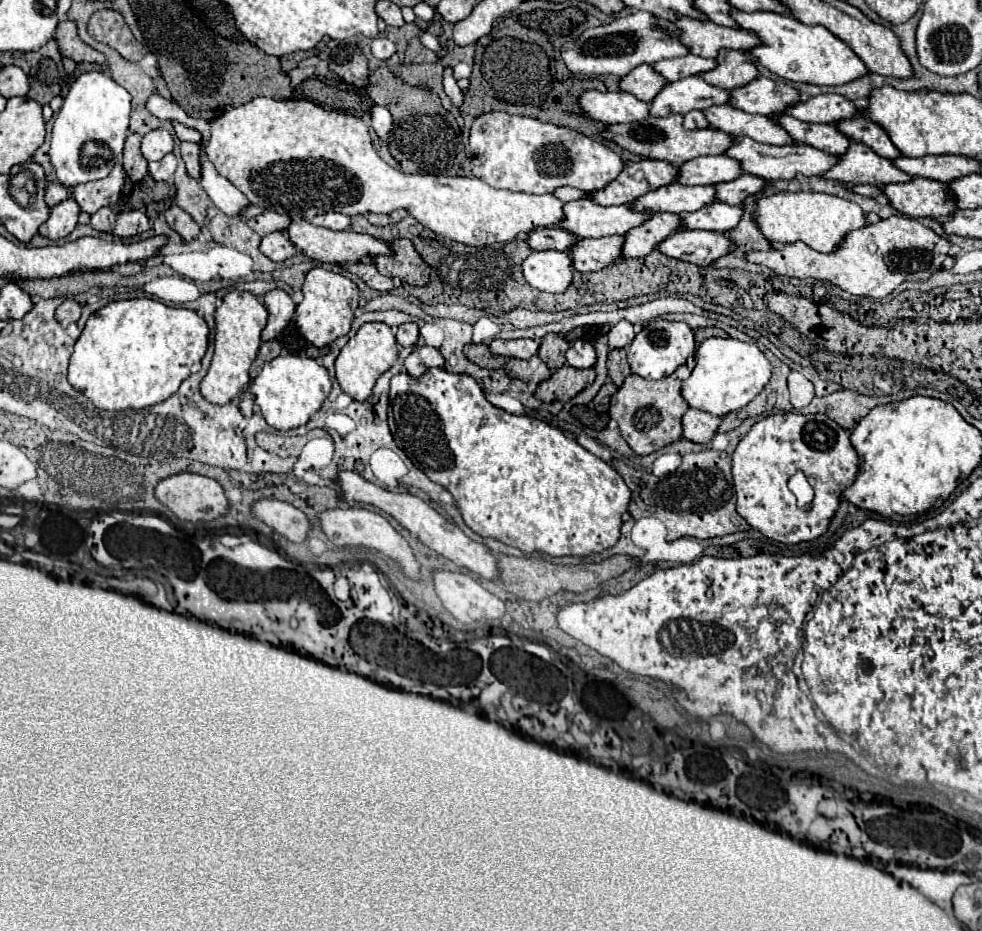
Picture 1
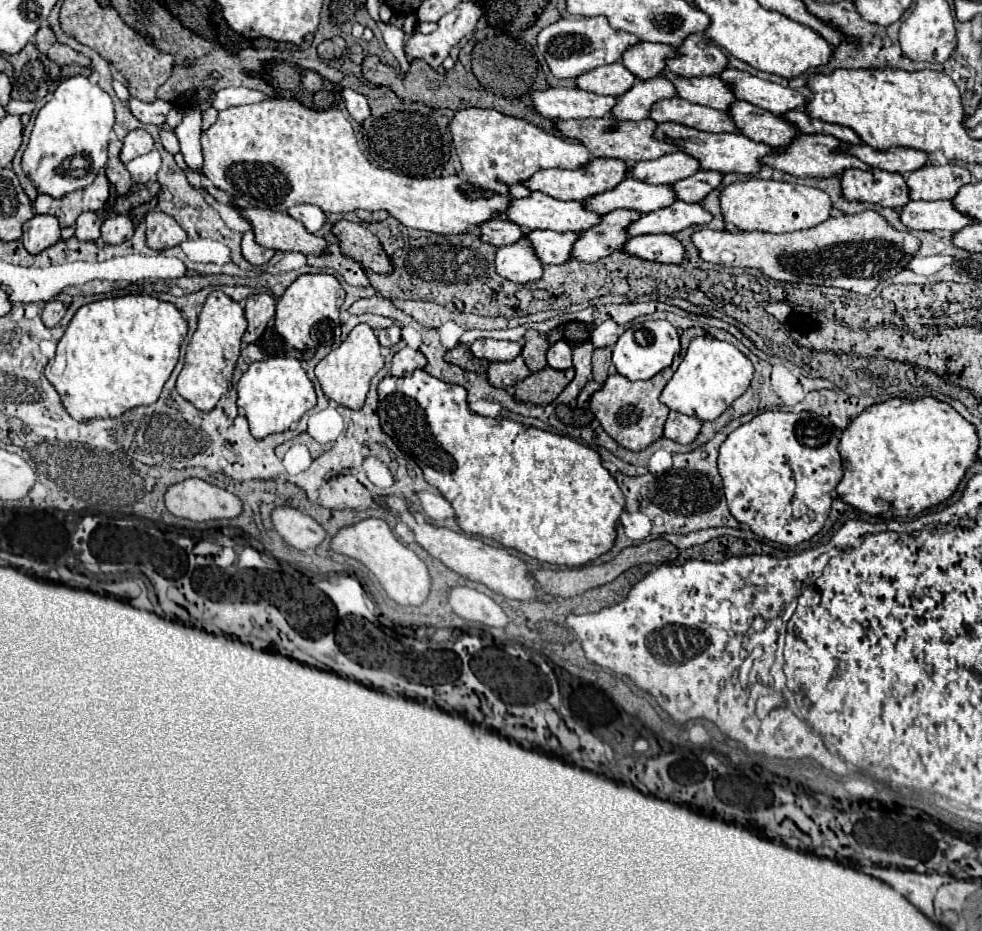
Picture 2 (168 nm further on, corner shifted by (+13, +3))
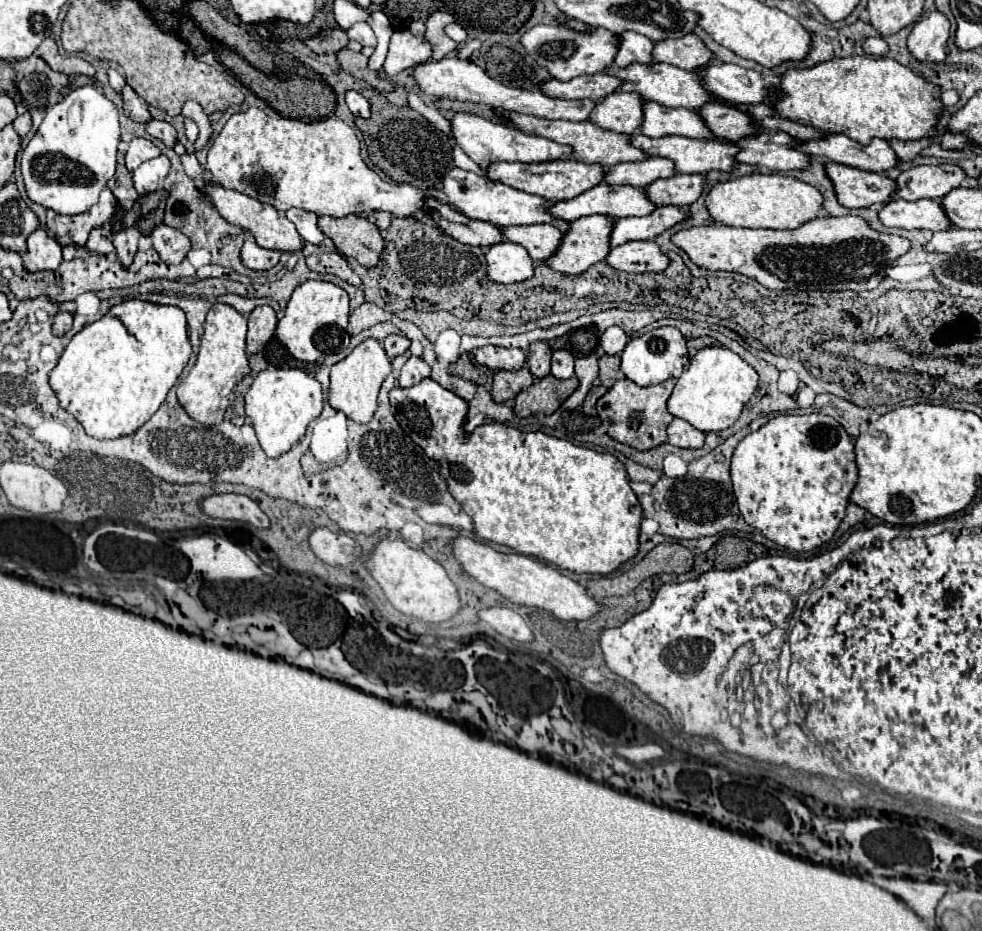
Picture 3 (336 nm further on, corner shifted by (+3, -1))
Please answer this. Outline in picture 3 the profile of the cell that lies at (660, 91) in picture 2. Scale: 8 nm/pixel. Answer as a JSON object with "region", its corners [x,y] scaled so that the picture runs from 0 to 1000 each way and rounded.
{"region":[[[625,99],[607,112],[601,129],[613,137],[644,144],[656,129],[656,107],[650,99]]]}

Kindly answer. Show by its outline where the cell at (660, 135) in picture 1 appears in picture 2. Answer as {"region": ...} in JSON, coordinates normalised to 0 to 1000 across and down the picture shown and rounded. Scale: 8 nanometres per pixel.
{"region":[[[615,125],[615,127],[597,127],[597,129],[566,129],[564,137],[580,148],[580,150],[589,150],[593,153],[599,163],[607,170],[627,170],[627,172],[635,172],[640,176],[650,174],[650,172],[668,172],[676,165],[688,163],[690,157],[676,153],[676,150],[666,150],[666,129],[656,127],[650,131],[642,131],[642,129],[625,129],[623,125]]]}

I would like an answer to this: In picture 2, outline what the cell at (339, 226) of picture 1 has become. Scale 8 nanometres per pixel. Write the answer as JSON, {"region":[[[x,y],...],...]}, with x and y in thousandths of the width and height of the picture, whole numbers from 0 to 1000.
{"region":[[[303,219],[303,221],[297,221],[293,223],[293,230],[301,236],[305,236],[310,241],[310,245],[314,249],[324,249],[328,245],[328,241],[332,238],[332,232],[326,223],[320,223],[318,219]]]}

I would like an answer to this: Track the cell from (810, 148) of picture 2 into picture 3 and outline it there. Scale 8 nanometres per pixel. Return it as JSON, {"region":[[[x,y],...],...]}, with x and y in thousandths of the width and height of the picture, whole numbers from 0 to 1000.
{"region":[[[774,142],[772,146],[754,150],[754,163],[749,172],[766,178],[776,178],[786,185],[804,185],[825,180],[825,168],[811,161],[817,150],[802,146],[800,142]]]}

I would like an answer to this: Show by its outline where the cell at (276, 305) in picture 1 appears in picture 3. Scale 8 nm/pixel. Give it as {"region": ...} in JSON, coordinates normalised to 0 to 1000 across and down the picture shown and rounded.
{"region":[[[263,329],[257,333],[253,342],[253,365],[251,365],[251,380],[265,378],[271,367],[277,363],[281,354],[281,335],[277,329]]]}

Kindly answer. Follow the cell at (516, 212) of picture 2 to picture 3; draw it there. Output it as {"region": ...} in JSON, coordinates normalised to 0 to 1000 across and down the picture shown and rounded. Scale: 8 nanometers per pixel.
{"region":[[[462,180],[452,189],[450,206],[456,211],[458,219],[466,221],[466,226],[473,232],[483,234],[483,236],[501,238],[501,241],[505,241],[509,245],[534,243],[534,241],[562,241],[562,243],[570,245],[572,249],[578,249],[580,238],[566,236],[566,232],[562,232],[562,228],[558,228],[558,223],[562,223],[562,217],[558,217],[558,215],[554,215],[552,211],[546,211],[546,208],[523,204],[521,200],[515,200],[511,195],[497,193],[495,189],[475,185],[470,180]]]}

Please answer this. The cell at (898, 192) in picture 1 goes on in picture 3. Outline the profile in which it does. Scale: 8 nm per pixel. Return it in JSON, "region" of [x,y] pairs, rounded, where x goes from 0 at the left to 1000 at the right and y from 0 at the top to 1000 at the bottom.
{"region":[[[843,176],[843,191],[851,202],[853,217],[859,223],[884,223],[888,219],[904,219],[912,206],[912,195],[900,187],[866,180],[859,176]]]}

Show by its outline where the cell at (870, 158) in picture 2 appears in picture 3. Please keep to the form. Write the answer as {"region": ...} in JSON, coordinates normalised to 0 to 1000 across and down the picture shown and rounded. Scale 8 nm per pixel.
{"region":[[[843,144],[837,150],[819,153],[815,161],[825,168],[839,168],[843,170],[843,174],[884,185],[902,185],[914,178],[912,163],[908,163],[908,157],[896,148],[890,148],[884,157],[878,157],[859,144]]]}

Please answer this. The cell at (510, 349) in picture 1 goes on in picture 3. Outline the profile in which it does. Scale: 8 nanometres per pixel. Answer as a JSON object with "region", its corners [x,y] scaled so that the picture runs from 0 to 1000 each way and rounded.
{"region":[[[507,372],[487,374],[483,385],[487,391],[493,391],[501,397],[530,397],[536,389],[534,376],[530,376],[530,374],[507,374]]]}

